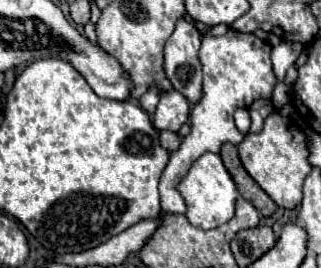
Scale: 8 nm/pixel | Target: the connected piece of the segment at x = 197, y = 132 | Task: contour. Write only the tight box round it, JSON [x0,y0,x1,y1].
[159,29,277,213]

